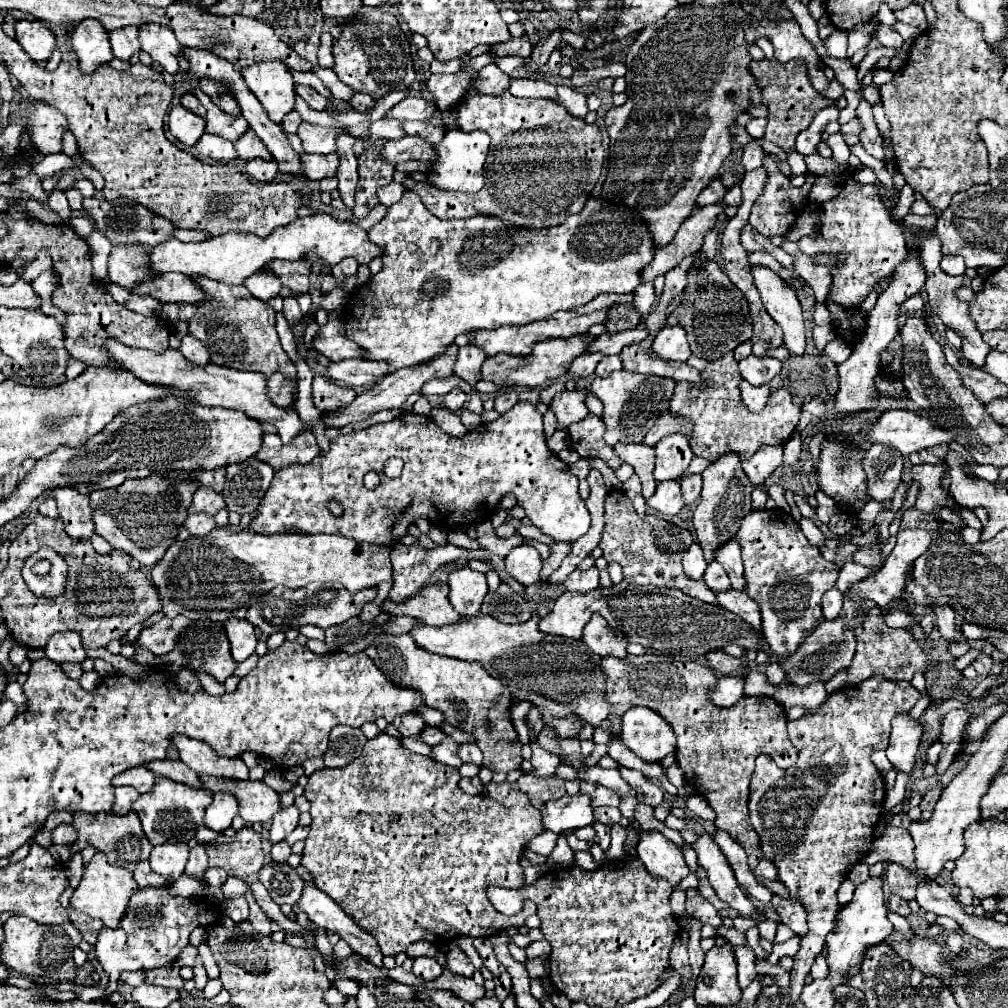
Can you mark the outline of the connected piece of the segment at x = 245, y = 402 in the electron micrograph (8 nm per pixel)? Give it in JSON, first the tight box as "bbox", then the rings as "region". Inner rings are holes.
{"bbox":[108,339,302,445],"region":[[[116,339],[108,341],[108,351],[118,363],[122,363],[128,371],[132,371],[144,383],[170,385],[170,387],[188,391],[188,395],[200,405],[238,409],[238,411],[244,411],[250,419],[272,423],[278,429],[278,435],[280,435],[282,443],[286,443],[286,445],[302,429],[302,421],[300,421],[300,417],[294,409],[282,409],[282,407],[276,407],[268,401],[268,397],[266,397],[266,377],[260,375],[260,373],[236,371],[236,369],[230,369],[230,367],[212,365],[212,363],[208,363],[204,367],[196,367],[194,363],[188,363],[180,351],[166,349],[164,353],[156,353],[156,351],[148,351],[148,349],[132,349],[132,347],[126,347],[126,345],[118,343]]]}

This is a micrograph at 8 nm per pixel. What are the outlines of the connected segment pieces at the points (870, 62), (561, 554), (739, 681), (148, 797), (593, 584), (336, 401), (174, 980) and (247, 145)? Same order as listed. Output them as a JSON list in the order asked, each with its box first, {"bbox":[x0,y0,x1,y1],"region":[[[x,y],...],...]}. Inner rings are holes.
[{"bbox":[857,47,897,81],"region":[[[877,47],[875,49],[871,49],[867,52],[867,55],[860,63],[858,70],[857,70],[857,79],[859,81],[865,76],[867,70],[871,69],[875,63],[878,61],[879,58],[883,56],[887,56],[890,59],[894,57],[897,53],[895,49],[888,49],[886,47]]]},{"bbox":[542,541,570,581],"region":[[[564,541],[564,543],[554,543],[554,545],[550,547],[550,557],[543,561],[542,581],[546,581],[548,575],[562,563],[562,559],[568,555],[568,551],[570,551],[570,543],[568,543],[568,541]]]},{"bbox":[708,675,744,707],"region":[[[722,675],[712,691],[708,691],[708,701],[716,703],[718,707],[732,707],[744,693],[744,677]]]},{"bbox":[132,775,212,845],"region":[[[156,775],[156,787],[152,791],[140,795],[136,803],[132,803],[132,811],[138,813],[142,829],[152,845],[162,845],[162,843],[178,843],[178,841],[190,841],[196,833],[196,829],[204,821],[204,811],[212,803],[212,793],[200,789],[200,787],[190,787],[184,783],[176,783],[168,777]]]},{"bbox":[564,567,600,593],"region":[[[590,567],[588,571],[576,569],[576,571],[570,573],[570,577],[564,581],[564,587],[566,587],[568,591],[580,591],[580,593],[598,589],[598,585],[600,585],[600,575],[598,575],[598,569],[596,569],[596,567]]]},{"bbox":[312,377,356,413],"region":[[[314,377],[312,387],[314,387],[314,405],[322,413],[328,413],[328,411],[336,411],[340,407],[346,407],[356,397],[356,391],[352,387],[334,385],[326,377]]]},{"bbox":[144,961,184,989],"region":[[[174,961],[168,967],[158,967],[158,969],[146,971],[144,981],[146,983],[152,983],[152,985],[160,985],[160,987],[176,987],[176,989],[182,989],[184,987],[184,981],[178,975],[178,971],[180,971],[180,965]]]},{"bbox":[234,129,272,161],"region":[[[248,129],[234,145],[236,145],[238,157],[242,161],[248,161],[248,159],[272,159],[270,151],[264,147],[264,143],[256,137],[256,133],[252,129]]]}]

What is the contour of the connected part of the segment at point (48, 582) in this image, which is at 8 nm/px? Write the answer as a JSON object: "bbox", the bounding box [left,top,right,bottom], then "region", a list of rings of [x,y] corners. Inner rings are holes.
{"bbox":[22,547,68,597],"region":[[[40,547],[36,553],[32,553],[24,567],[22,568],[22,577],[28,586],[28,589],[38,595],[38,597],[58,597],[64,593],[64,587],[66,587],[66,573],[68,573],[68,567],[64,563],[64,559],[52,551],[50,547]],[[40,559],[48,559],[52,563],[52,569],[48,575],[40,577],[40,575],[34,575],[32,573],[32,565]]]}

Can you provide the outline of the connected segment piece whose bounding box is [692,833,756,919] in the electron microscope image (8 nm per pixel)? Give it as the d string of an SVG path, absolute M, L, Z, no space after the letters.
M702 833L698 839L692 843L692 849L698 855L698 865L706 871L710 885L714 887L716 895L730 903L734 909L742 913L744 919L748 919L756 909L750 903L750 899L744 895L742 887L736 883L732 867L728 867L728 859L724 859L722 851L718 851L712 835Z

